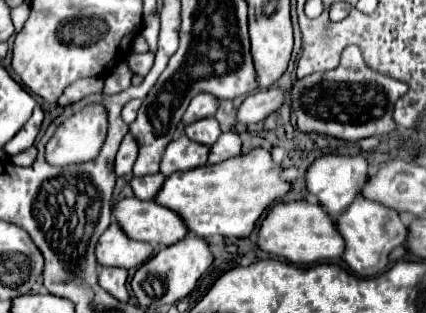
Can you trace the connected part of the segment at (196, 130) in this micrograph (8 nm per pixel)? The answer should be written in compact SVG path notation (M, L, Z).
M209 116L209 118L197 120L195 124L185 124L185 134L193 142L213 146L221 134L221 128L219 128L219 122L213 116Z

